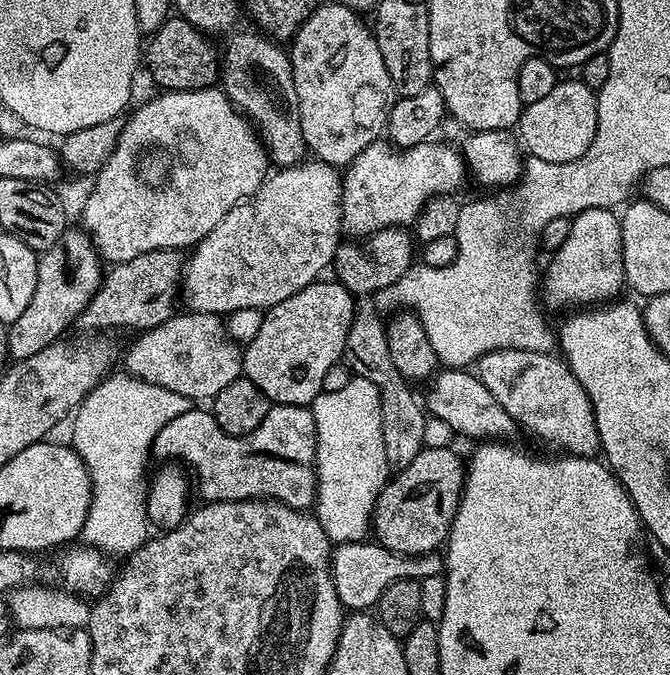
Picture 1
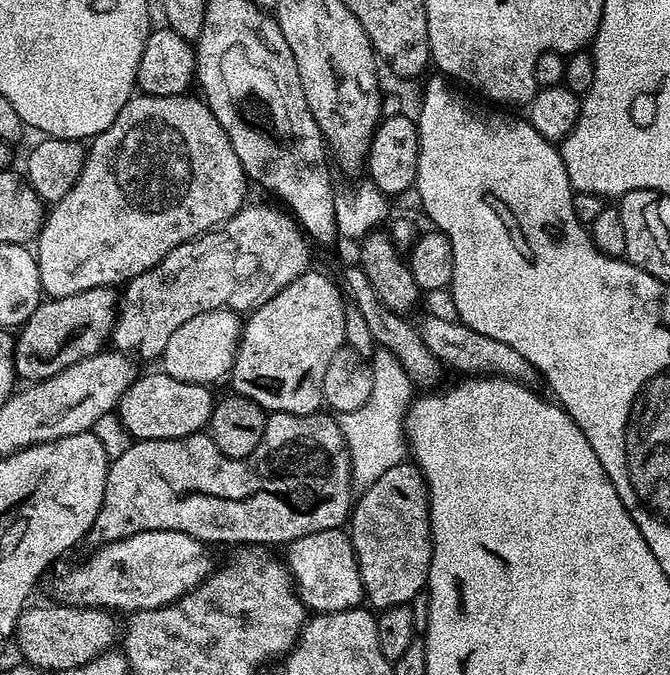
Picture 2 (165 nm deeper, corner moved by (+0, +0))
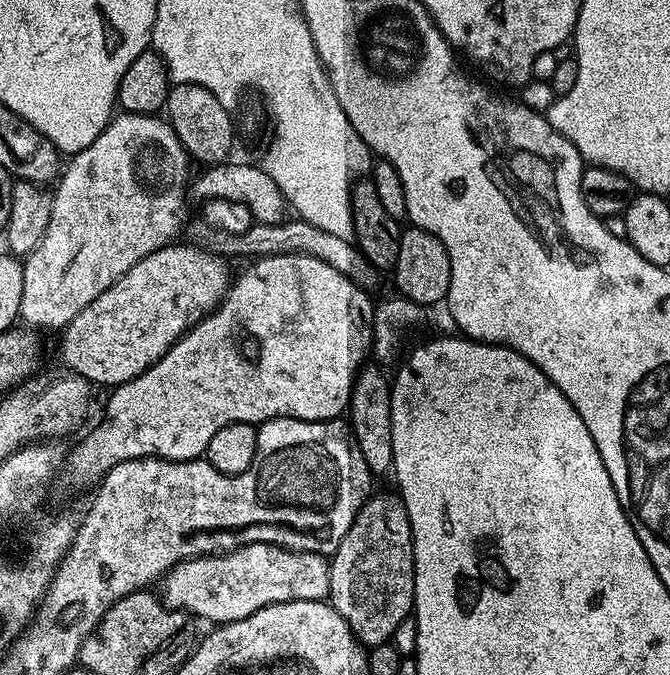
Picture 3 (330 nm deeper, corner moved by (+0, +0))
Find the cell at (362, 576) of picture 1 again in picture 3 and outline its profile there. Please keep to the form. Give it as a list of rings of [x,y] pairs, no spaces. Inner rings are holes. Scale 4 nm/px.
[[[242,544],[219,554],[193,556],[173,565],[162,577],[162,600],[170,608],[223,626],[271,604],[287,600],[324,600],[330,590],[328,565],[329,561],[319,552],[293,552],[279,544]]]

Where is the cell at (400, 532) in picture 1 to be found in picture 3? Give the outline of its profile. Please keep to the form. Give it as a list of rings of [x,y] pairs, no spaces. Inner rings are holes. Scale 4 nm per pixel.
[[[369,495],[352,519],[350,530],[342,538],[342,542],[331,553],[328,569],[330,570],[330,590],[327,599],[332,608],[342,614],[342,618],[350,626],[356,639],[365,646],[386,644],[392,635],[402,626],[402,622],[413,611],[414,598],[414,550],[412,549],[412,527],[406,514],[406,506],[399,495]]]

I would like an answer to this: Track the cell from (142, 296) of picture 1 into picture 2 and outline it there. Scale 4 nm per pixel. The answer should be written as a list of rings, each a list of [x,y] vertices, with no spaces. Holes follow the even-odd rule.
[[[112,286],[45,299],[15,333],[17,377],[21,381],[28,380],[24,382],[48,380],[66,370],[66,366],[74,366],[74,362],[82,362],[82,358],[90,358],[101,351],[109,343],[117,311],[118,292]]]

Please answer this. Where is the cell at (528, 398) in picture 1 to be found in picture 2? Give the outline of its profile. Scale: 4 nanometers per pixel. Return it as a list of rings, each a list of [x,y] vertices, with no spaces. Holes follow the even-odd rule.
[[[425,314],[418,320],[422,342],[434,354],[434,358],[445,369],[453,368],[456,374],[469,376],[504,376],[508,380],[527,381],[528,375],[533,375],[533,368],[526,358],[518,354],[518,350],[506,346],[506,342],[498,342],[494,338],[486,338],[486,334],[478,334],[470,330],[470,326],[461,324],[459,320],[447,320],[431,314]]]

